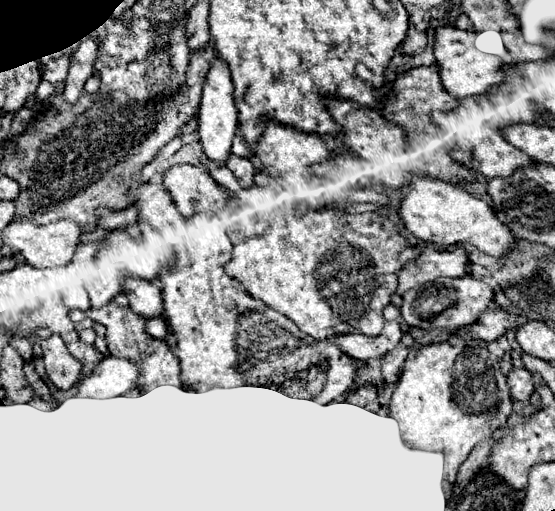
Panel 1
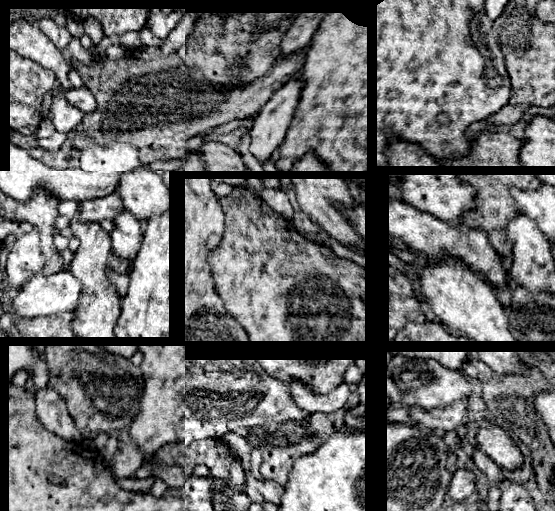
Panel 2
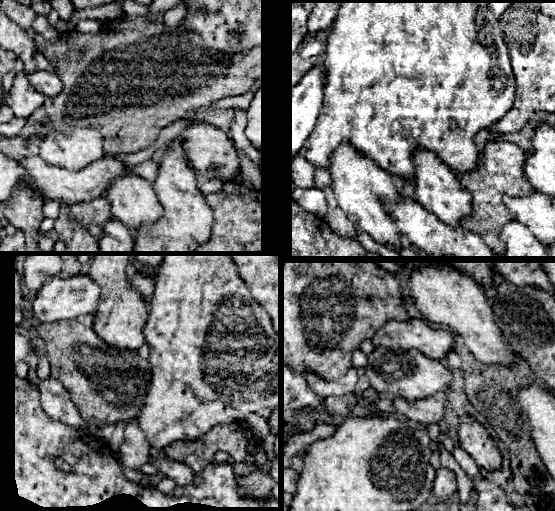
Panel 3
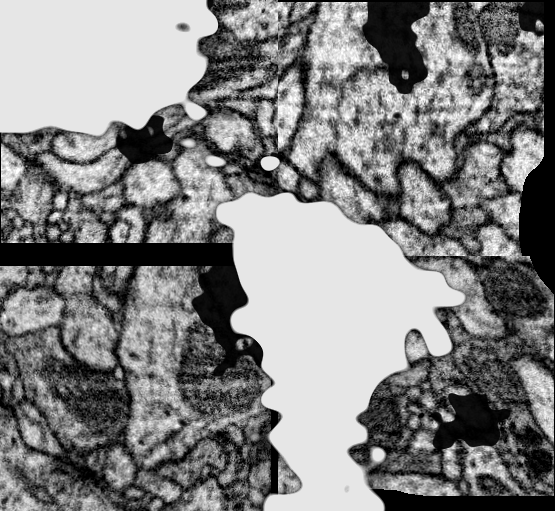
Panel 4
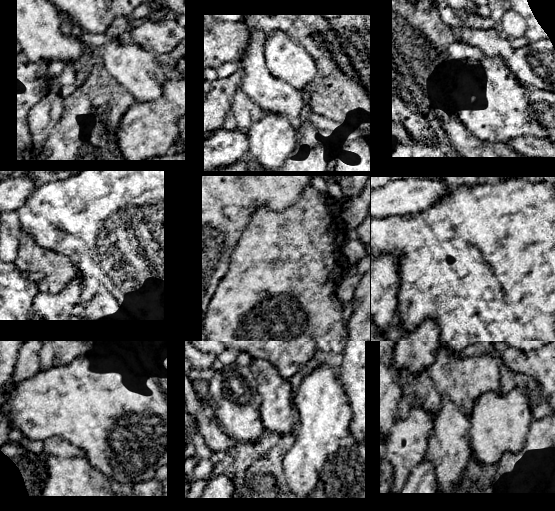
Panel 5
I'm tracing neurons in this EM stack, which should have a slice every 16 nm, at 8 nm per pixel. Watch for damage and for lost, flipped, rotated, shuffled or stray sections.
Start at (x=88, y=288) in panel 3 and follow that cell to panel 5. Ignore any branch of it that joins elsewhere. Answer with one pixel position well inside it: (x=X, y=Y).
(x=134, y=68)

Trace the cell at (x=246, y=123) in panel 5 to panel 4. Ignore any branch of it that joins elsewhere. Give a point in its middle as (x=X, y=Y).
(x=111, y=198)

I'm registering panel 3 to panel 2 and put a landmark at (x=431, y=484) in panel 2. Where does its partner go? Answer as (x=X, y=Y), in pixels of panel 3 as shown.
(x=417, y=478)

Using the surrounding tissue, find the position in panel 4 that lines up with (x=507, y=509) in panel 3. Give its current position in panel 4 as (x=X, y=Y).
(x=500, y=466)

